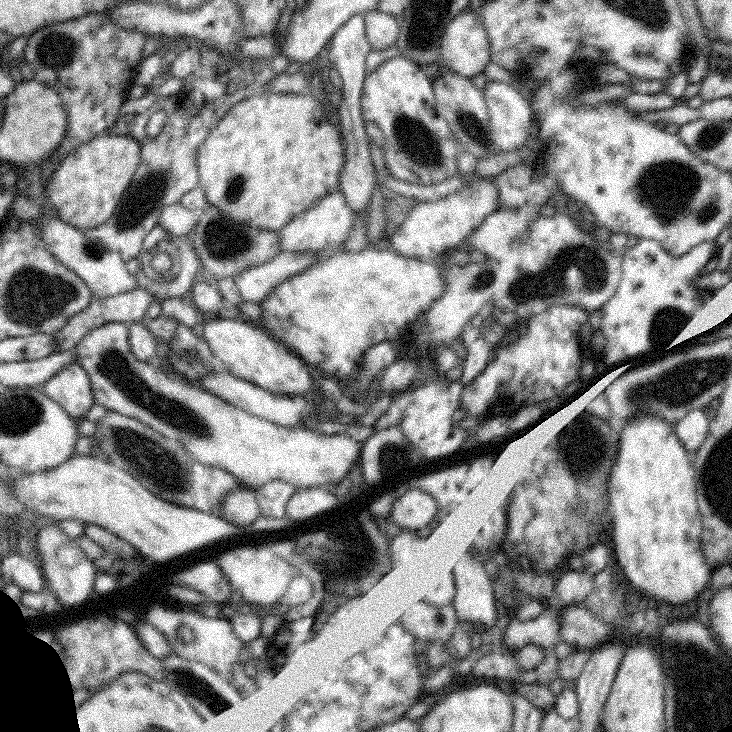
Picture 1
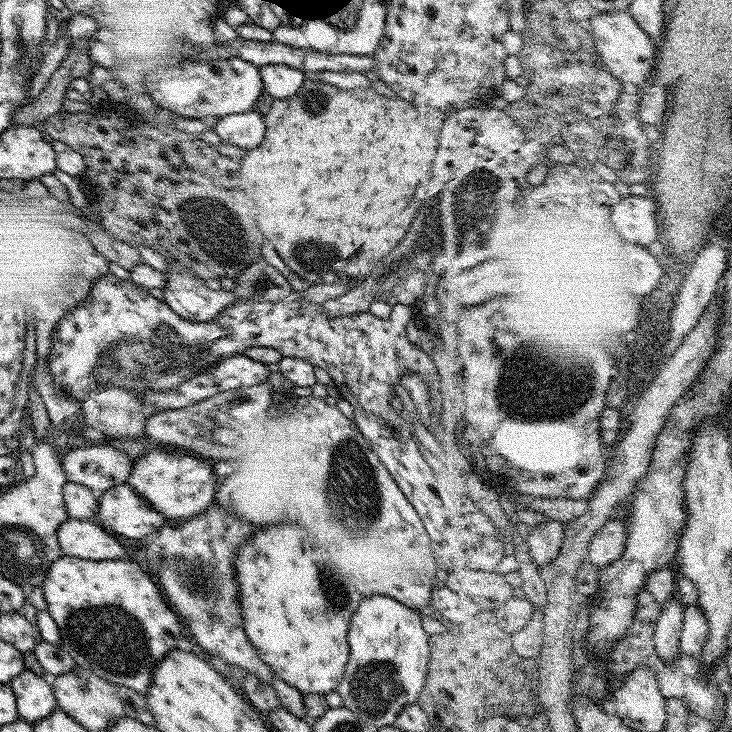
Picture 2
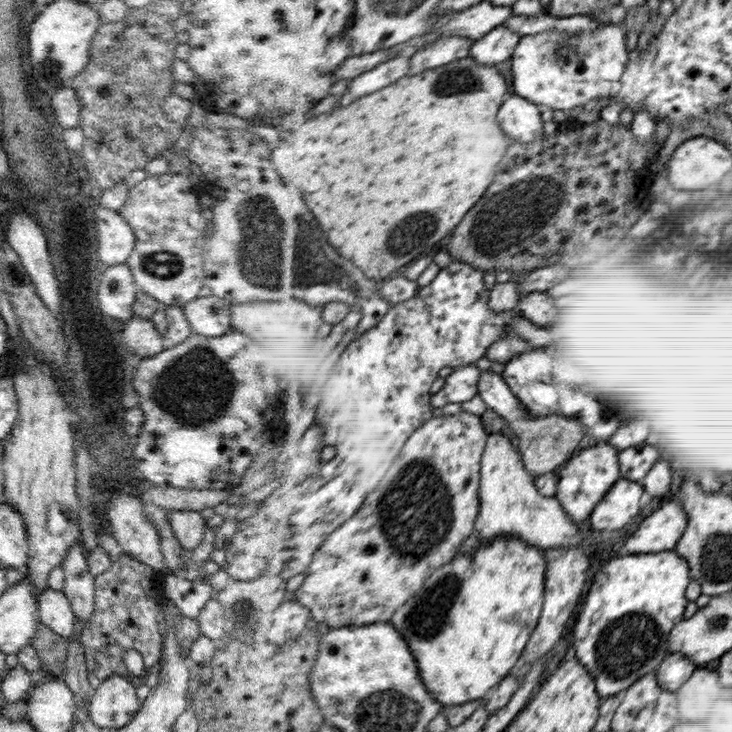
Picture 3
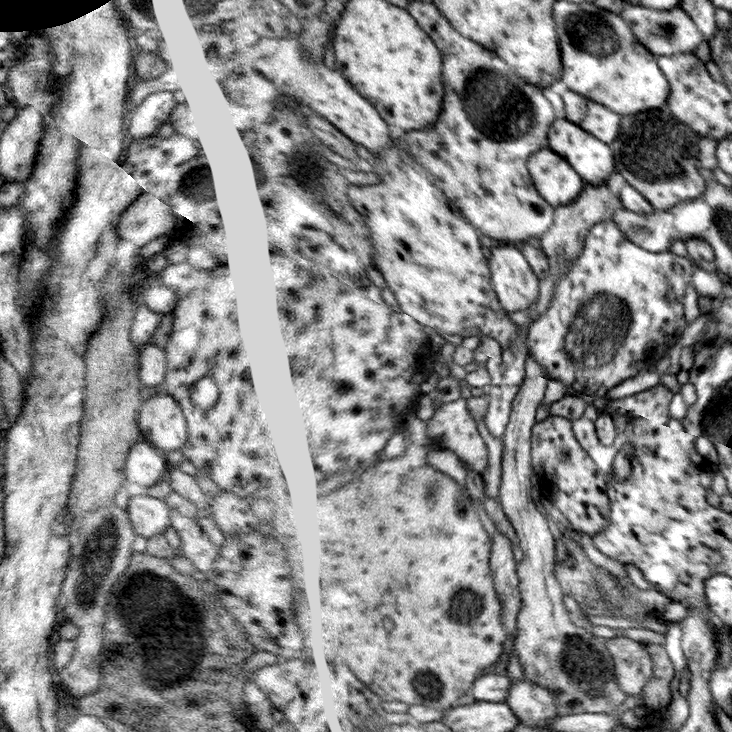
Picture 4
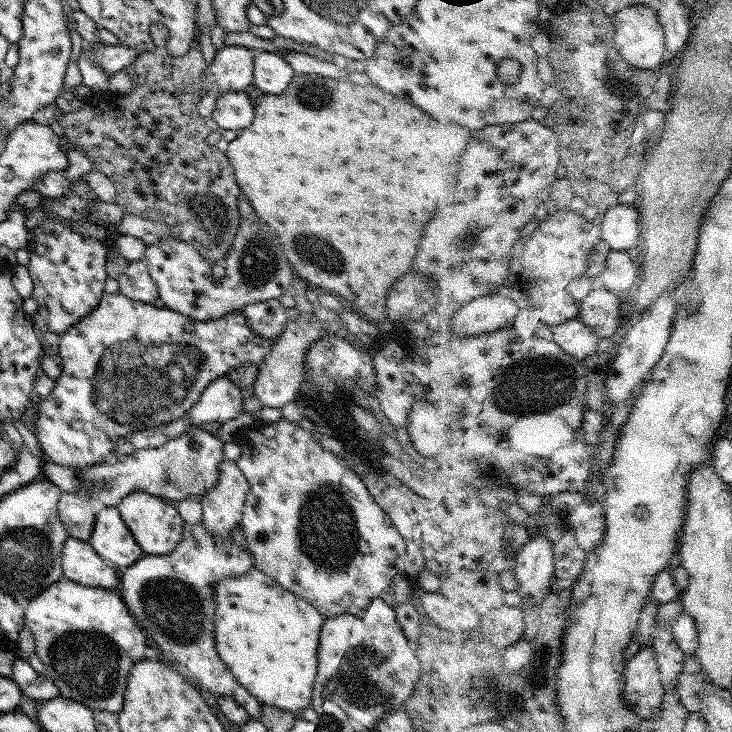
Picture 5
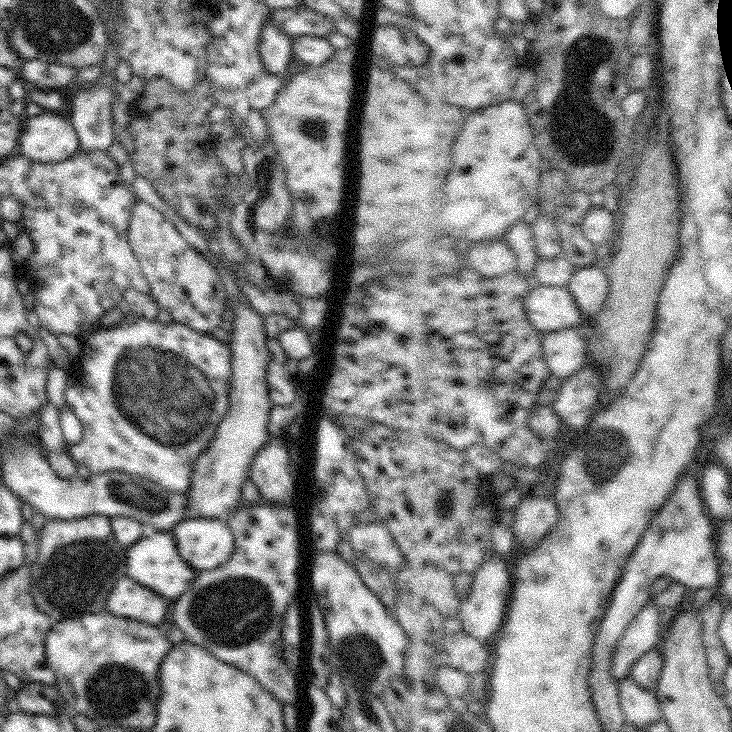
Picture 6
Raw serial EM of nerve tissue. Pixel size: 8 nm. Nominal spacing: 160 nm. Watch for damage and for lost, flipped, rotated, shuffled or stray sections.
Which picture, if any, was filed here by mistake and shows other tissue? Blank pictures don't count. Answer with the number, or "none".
1

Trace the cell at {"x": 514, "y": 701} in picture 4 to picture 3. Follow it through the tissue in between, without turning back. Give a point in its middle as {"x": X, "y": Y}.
{"x": 521, "y": 120}

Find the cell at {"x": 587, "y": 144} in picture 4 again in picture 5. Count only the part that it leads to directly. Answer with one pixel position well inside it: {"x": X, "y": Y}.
{"x": 111, "y": 541}

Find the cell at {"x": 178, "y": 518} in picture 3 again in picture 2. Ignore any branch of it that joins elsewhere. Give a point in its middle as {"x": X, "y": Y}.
{"x": 546, "y": 542}

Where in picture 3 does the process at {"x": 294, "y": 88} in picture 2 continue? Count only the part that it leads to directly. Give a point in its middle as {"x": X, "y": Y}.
{"x": 498, "y": 46}

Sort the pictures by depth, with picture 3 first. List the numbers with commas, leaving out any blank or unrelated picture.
3, 2, 5, 6, 4

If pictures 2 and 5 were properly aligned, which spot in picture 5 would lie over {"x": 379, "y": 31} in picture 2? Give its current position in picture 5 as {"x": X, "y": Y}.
{"x": 388, "y": 34}

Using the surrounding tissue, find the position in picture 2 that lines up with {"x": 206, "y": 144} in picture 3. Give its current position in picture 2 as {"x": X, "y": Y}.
{"x": 496, "y": 131}

